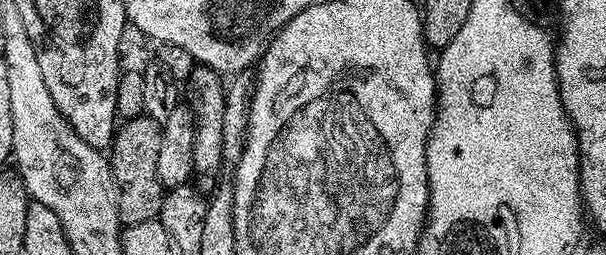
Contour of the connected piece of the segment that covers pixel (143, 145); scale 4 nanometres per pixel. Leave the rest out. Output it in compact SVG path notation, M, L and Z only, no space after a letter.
M144 114L124 120L113 132L111 150L107 158L113 168L113 180L117 182L117 214L122 224L151 221L160 216L163 188L157 169L161 128L162 124Z

